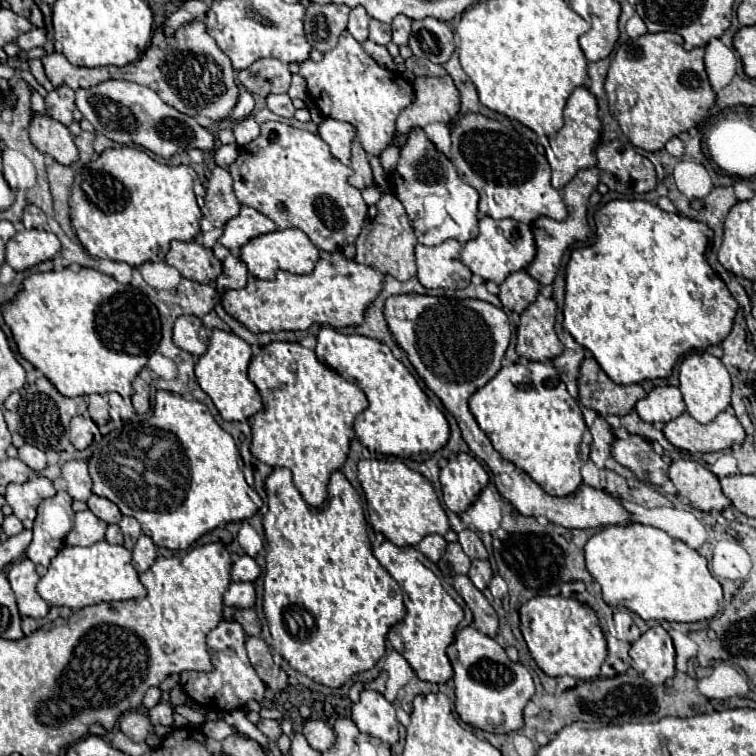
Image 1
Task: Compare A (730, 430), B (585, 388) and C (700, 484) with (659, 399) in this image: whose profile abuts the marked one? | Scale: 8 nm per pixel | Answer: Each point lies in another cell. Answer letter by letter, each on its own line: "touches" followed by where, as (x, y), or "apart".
A: touches (672, 418)
B: touches (638, 400)
C: apart

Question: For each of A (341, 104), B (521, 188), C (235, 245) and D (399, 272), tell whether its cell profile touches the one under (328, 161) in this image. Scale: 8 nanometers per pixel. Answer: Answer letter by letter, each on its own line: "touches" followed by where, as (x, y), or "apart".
A: apart
B: apart
C: touches (263, 214)
D: touches (362, 225)

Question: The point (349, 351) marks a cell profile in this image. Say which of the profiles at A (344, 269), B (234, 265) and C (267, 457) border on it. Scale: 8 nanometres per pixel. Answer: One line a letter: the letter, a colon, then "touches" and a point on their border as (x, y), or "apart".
A: touches (332, 327)
B: apart
C: touches (349, 382)

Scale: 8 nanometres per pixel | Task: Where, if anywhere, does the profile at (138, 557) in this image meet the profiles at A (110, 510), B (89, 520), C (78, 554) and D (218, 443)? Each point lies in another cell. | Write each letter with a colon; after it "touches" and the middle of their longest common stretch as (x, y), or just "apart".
A: apart
B: apart
C: touches (132, 564)
D: touches (151, 540)

